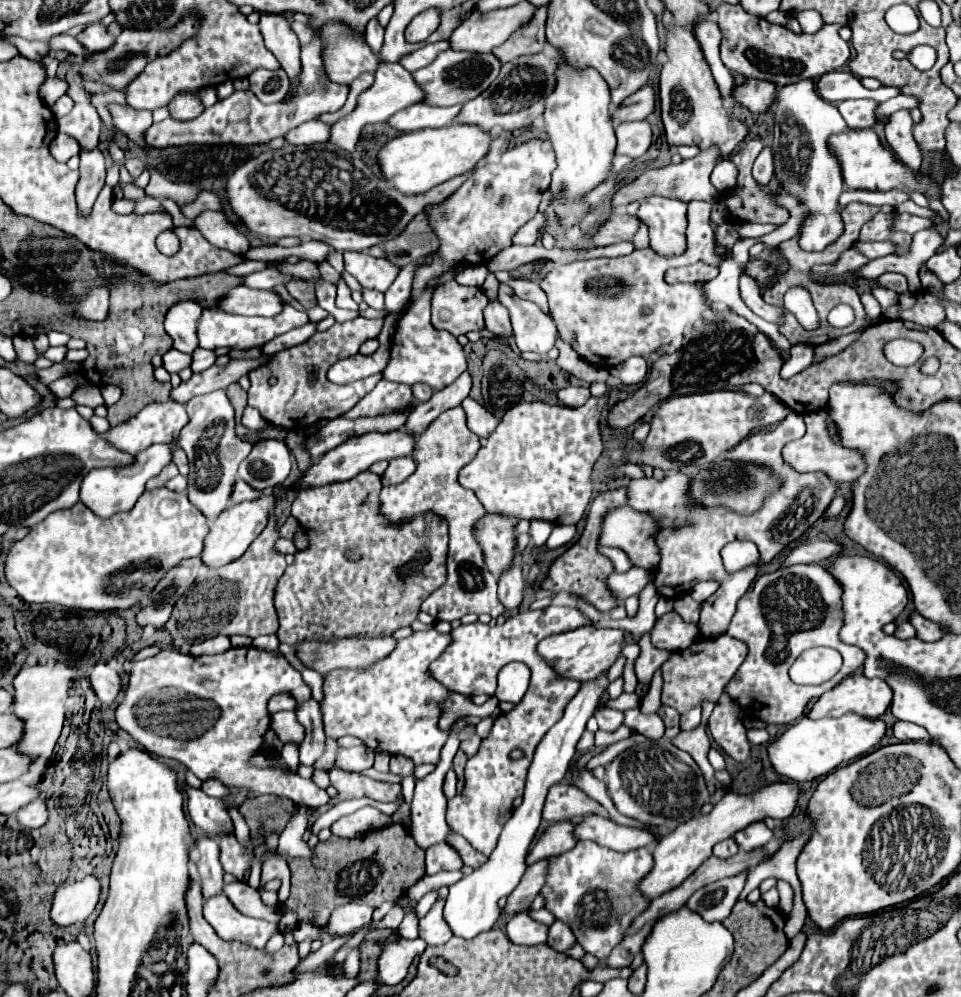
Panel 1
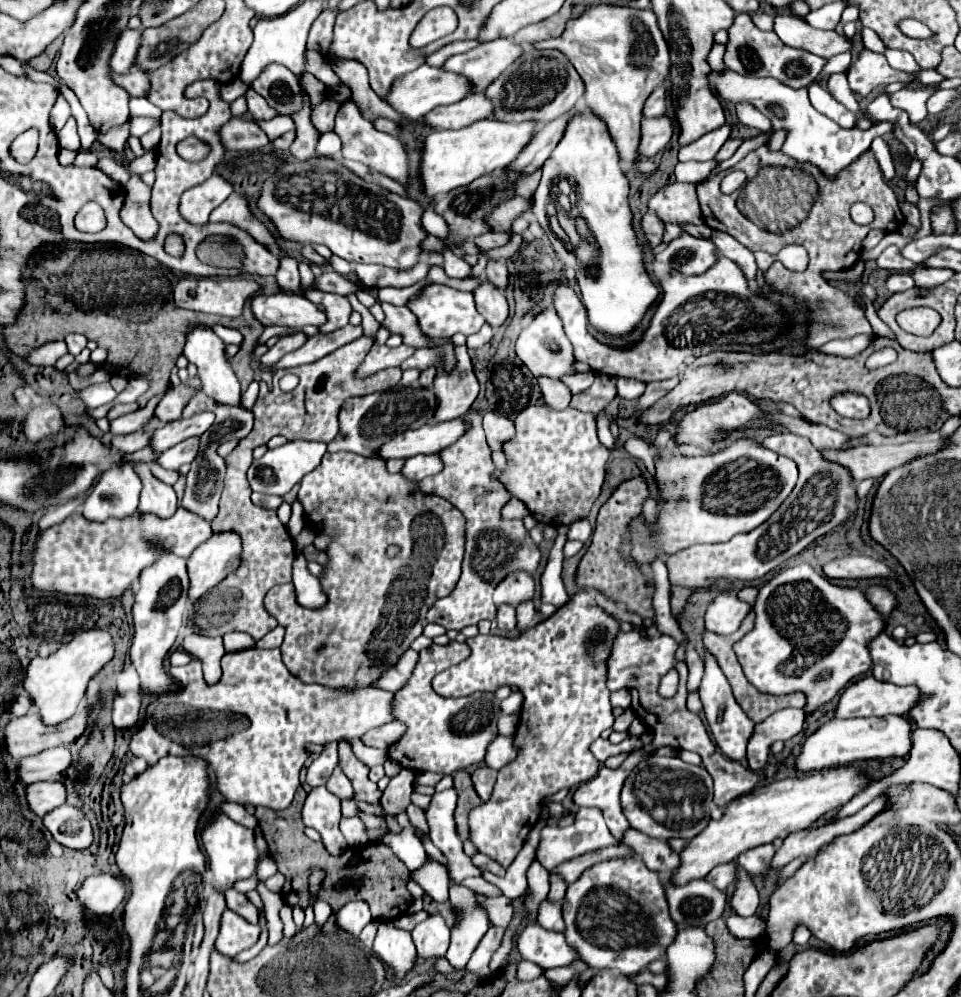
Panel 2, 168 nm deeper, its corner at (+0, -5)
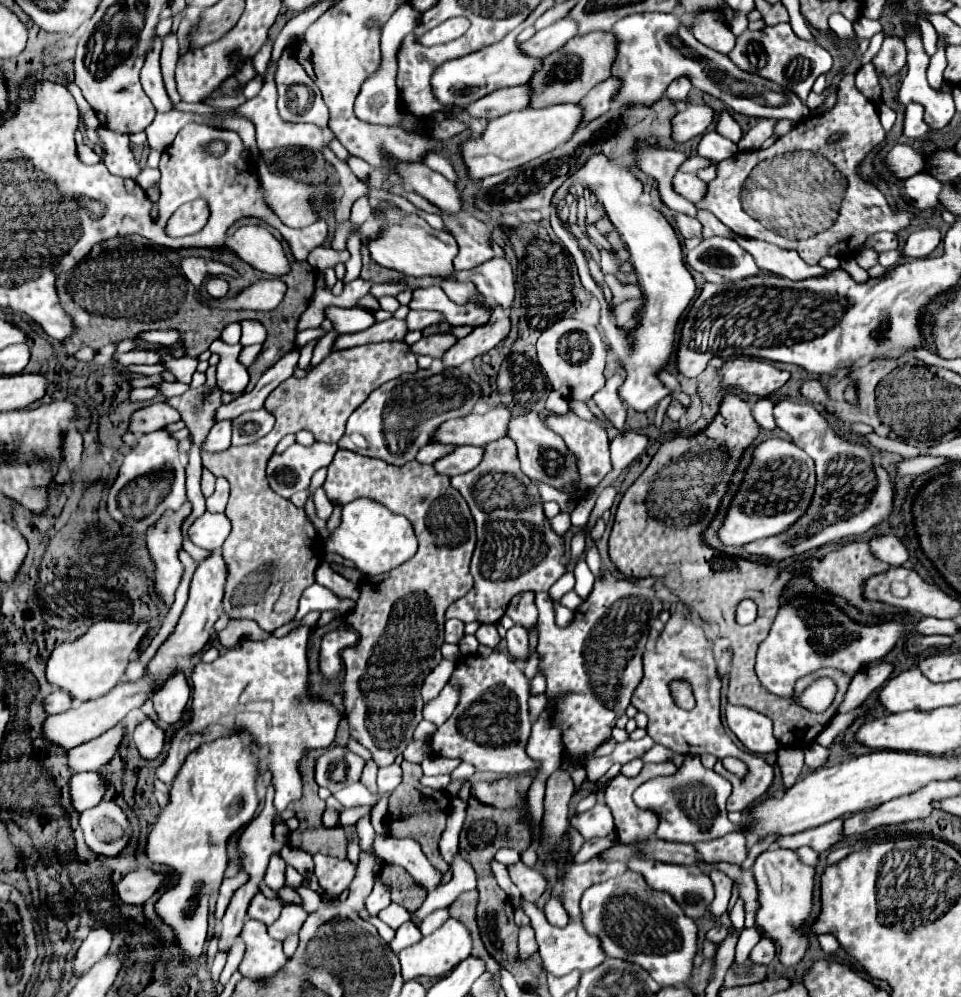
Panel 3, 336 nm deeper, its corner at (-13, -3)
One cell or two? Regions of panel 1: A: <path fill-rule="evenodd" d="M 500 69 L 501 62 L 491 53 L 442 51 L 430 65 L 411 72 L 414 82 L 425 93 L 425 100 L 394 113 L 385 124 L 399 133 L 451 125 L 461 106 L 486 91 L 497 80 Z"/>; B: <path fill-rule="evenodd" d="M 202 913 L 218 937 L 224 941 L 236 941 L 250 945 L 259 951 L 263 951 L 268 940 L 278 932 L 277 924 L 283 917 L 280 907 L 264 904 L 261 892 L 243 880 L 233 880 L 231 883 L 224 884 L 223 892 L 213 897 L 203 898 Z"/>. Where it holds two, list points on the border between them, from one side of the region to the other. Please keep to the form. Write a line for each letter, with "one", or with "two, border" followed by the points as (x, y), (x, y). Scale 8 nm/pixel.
A: two, border (421, 102), (432, 106), (450, 106), (454, 104), (460, 106)
B: two, border (223, 892), (231, 904), (243, 914), (273, 921), (276, 924)

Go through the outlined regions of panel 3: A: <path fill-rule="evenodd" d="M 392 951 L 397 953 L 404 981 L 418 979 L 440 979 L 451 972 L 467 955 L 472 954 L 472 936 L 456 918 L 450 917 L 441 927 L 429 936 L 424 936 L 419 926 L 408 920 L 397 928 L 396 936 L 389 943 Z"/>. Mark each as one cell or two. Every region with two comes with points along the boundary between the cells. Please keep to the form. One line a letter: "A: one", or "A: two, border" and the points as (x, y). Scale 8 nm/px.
A: two, border (424, 936), (410, 945), (397, 953)

